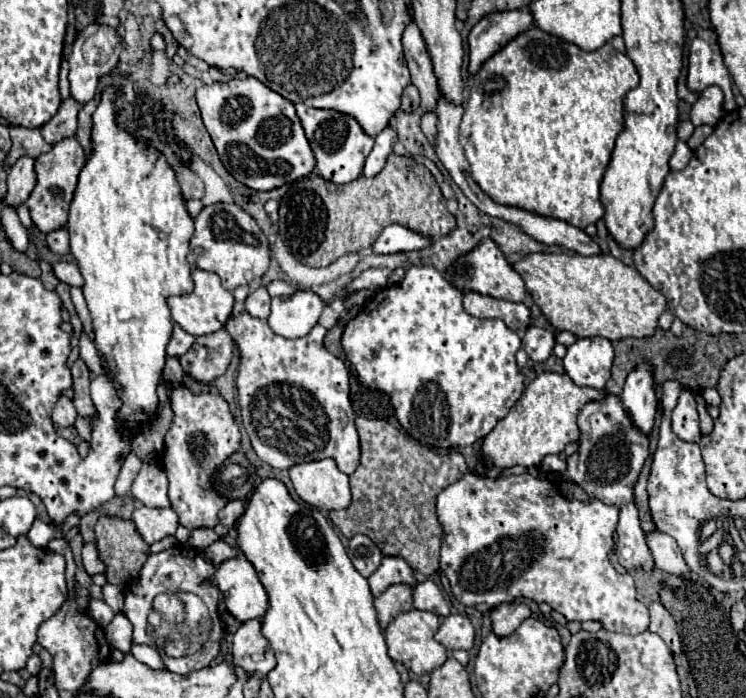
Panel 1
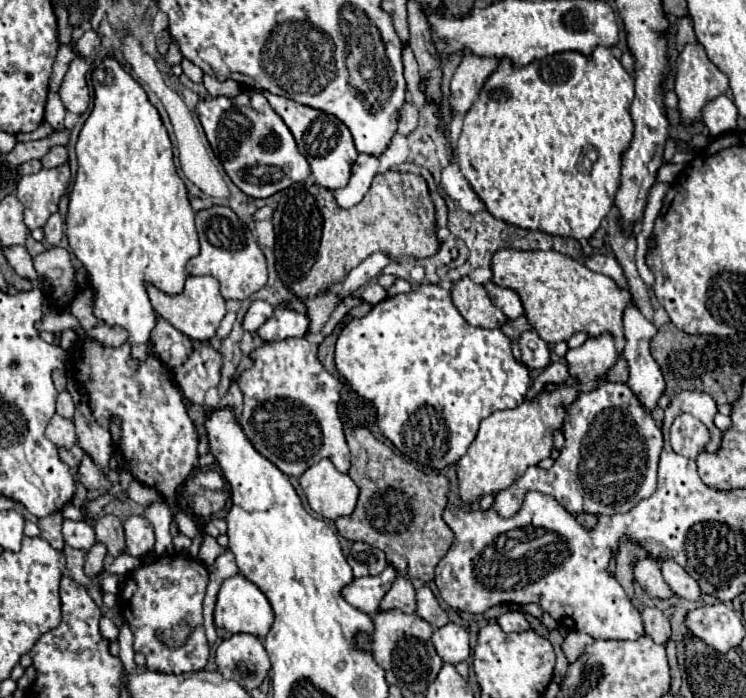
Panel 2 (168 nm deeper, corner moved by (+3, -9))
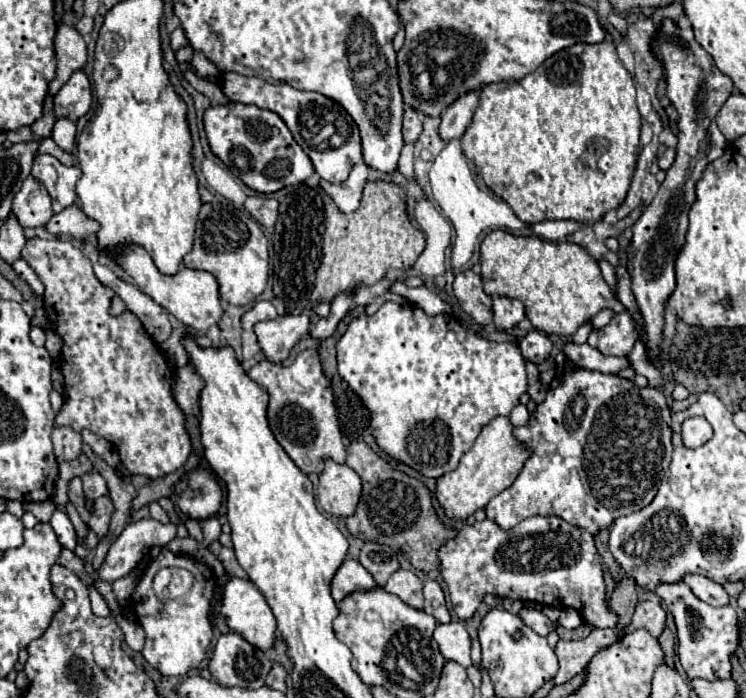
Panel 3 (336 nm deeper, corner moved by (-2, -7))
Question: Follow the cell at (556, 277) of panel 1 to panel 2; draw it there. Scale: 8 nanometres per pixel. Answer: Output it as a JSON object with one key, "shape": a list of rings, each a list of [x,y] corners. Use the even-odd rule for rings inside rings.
{"shape":[[[502,249],[494,253],[492,259],[492,283],[498,287],[508,287],[518,293],[522,305],[524,305],[524,315],[528,323],[534,327],[534,331],[546,341],[546,343],[558,343],[558,341],[568,341],[574,333],[586,331],[590,337],[598,337],[604,331],[610,331],[616,339],[624,337],[624,327],[622,327],[622,313],[628,301],[632,301],[632,295],[626,289],[620,289],[610,277],[602,273],[590,271],[584,263],[562,255],[558,251],[514,251],[514,249]]]}

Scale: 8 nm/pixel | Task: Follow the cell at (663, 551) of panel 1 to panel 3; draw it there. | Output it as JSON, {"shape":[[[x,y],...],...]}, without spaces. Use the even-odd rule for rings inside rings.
{"shape":[[[691,573],[691,575],[685,575],[683,581],[691,587],[691,591],[697,599],[701,599],[701,601],[713,605],[713,607],[721,607],[721,605],[729,603],[729,595],[725,593],[725,589],[719,583],[707,579],[703,575],[693,575]]]}

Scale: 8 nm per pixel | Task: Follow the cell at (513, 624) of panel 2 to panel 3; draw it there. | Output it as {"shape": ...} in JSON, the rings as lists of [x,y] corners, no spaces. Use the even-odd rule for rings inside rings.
{"shape":[[[521,609],[517,615],[519,615],[519,617],[523,619],[523,623],[525,623],[527,627],[531,627],[537,635],[547,635],[551,629],[555,629],[555,625],[553,625],[541,611],[537,611],[537,609]]]}

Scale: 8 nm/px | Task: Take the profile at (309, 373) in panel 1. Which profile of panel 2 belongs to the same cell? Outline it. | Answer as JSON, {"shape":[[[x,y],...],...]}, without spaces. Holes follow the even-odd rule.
{"shape":[[[254,335],[254,341],[254,365],[238,379],[244,395],[240,419],[252,445],[290,477],[300,477],[320,459],[330,459],[338,471],[346,473],[350,467],[350,451],[338,417],[342,383],[318,361],[318,345],[308,343],[304,337],[264,343]]]}

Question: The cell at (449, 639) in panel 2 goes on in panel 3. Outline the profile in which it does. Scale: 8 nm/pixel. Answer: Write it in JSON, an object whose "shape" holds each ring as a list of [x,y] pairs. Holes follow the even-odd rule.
{"shape":[[[439,623],[433,639],[447,661],[457,661],[461,667],[471,667],[471,637],[463,623]]]}

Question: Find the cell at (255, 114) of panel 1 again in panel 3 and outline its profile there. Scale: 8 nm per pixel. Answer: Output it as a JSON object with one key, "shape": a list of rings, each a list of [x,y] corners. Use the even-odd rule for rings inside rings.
{"shape":[[[245,103],[211,105],[205,111],[205,131],[211,151],[257,193],[275,193],[287,185],[303,183],[315,173],[311,159],[297,145],[283,119],[269,109]]]}

